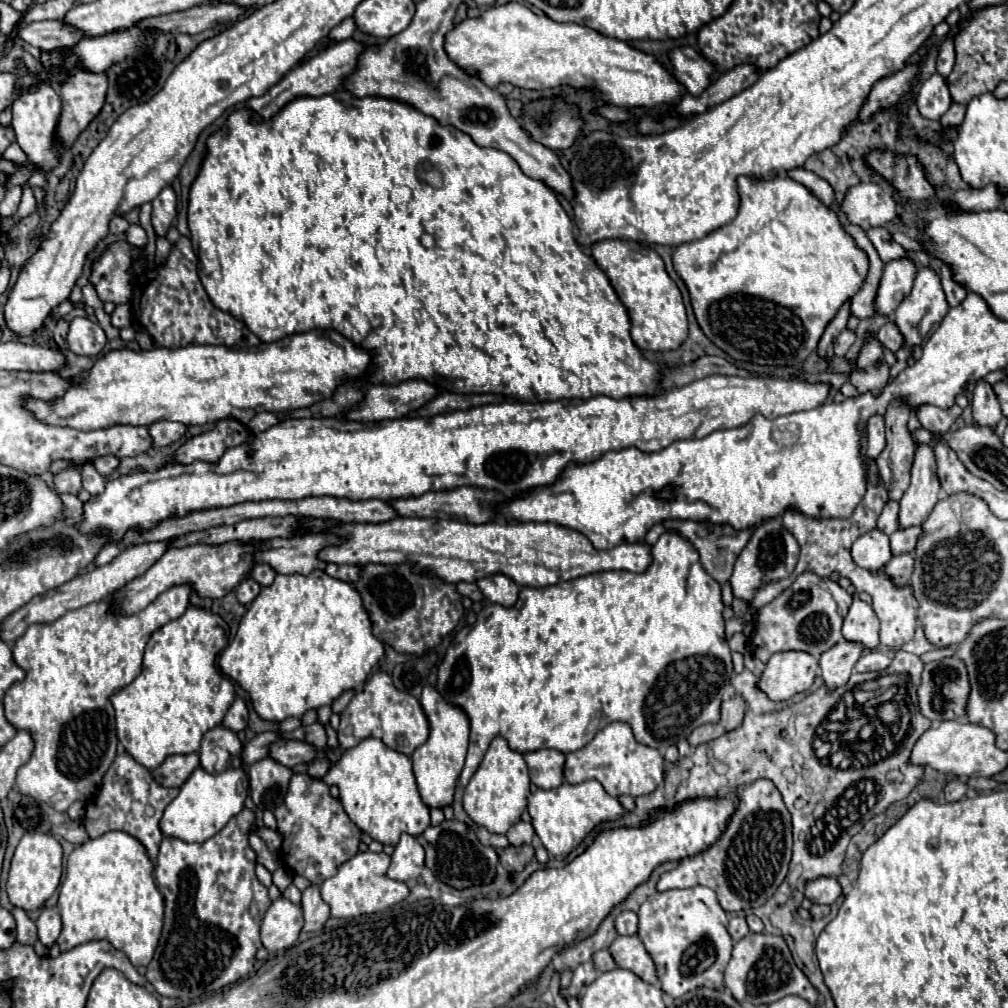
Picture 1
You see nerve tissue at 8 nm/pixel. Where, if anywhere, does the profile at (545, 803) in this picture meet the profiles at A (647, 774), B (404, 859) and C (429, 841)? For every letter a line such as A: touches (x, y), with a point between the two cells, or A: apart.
A: touches (597, 781)
B: apart
C: apart

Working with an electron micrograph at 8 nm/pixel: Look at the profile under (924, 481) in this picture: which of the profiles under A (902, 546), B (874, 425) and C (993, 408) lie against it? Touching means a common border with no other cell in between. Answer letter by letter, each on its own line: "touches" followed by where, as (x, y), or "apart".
A: touches (910, 527)
B: apart
C: apart

